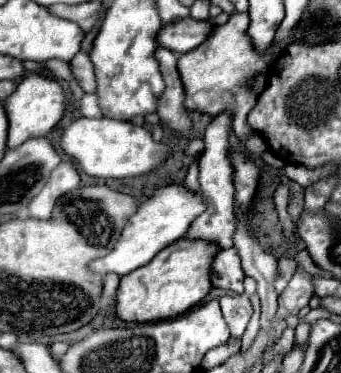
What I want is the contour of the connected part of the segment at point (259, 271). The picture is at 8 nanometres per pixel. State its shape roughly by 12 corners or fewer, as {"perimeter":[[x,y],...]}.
{"perimeter":[[241,222],[235,232],[245,274],[257,280],[260,330],[276,344],[287,326],[273,324],[277,258],[263,252]]}

